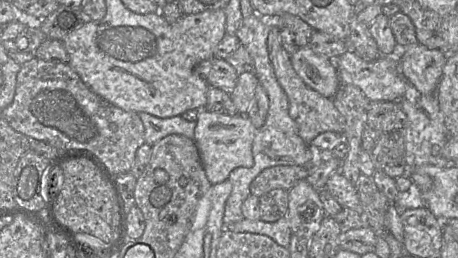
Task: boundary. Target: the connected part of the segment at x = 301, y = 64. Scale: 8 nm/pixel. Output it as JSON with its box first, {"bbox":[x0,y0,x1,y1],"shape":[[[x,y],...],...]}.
{"bbox":[290,46,341,99],"shape":[[[309,46],[300,47],[290,60],[307,86],[323,97],[332,99],[335,96],[341,81],[334,60],[315,53]]]}

